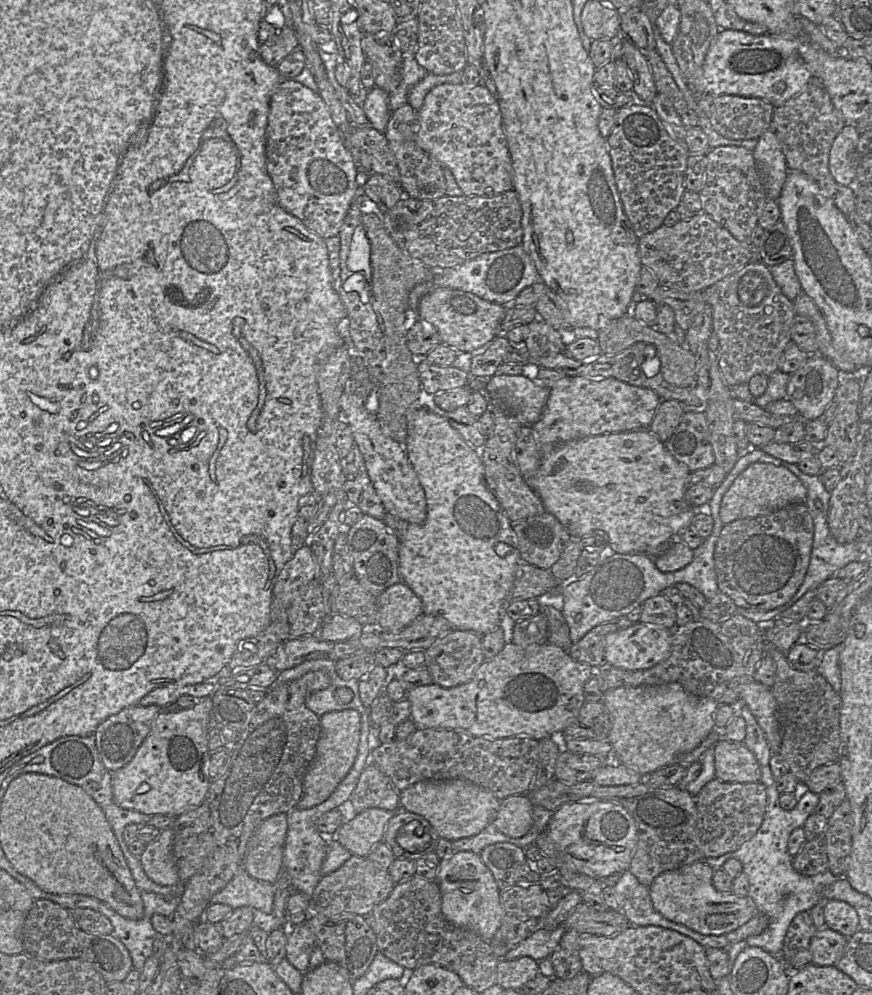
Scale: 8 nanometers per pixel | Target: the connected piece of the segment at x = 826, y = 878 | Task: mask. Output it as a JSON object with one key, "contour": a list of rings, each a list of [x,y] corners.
{"contour":[[[740,704],[737,707],[737,714],[746,723],[746,736],[743,743],[757,759],[761,772],[760,782],[766,788],[765,813],[760,827],[752,838],[733,852],[725,853],[718,857],[705,858],[703,862],[714,870],[722,868],[724,862],[730,858],[735,858],[741,863],[743,873],[747,876],[749,883],[747,896],[754,902],[757,911],[764,913],[769,920],[765,931],[760,935],[748,937],[745,940],[746,945],[749,947],[760,947],[766,952],[781,958],[784,938],[794,917],[799,912],[809,911],[815,905],[823,903],[823,890],[839,877],[833,875],[829,870],[815,876],[804,876],[794,870],[792,866],[793,857],[789,855],[787,850],[788,838],[791,832],[796,828],[802,827],[807,818],[813,813],[819,802],[819,795],[807,790],[799,798],[792,810],[783,810],[779,804],[779,792],[775,785],[776,779],[773,777],[769,767],[772,753],[765,739],[764,732],[746,705]]]}

